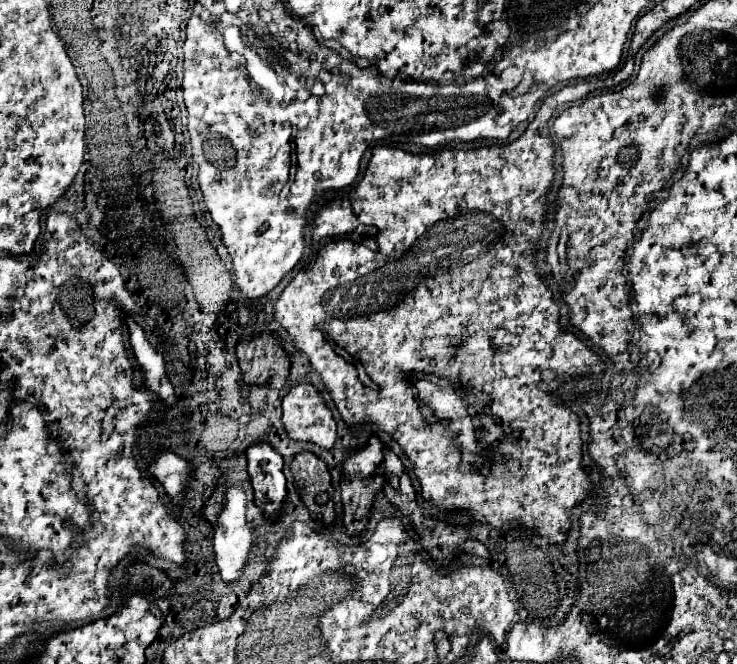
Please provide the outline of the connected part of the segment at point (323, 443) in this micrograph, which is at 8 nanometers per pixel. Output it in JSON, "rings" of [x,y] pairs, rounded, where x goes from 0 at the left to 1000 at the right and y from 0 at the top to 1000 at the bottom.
{"rings":[[[406,578],[384,599],[384,642],[398,663],[425,666],[441,678],[455,669],[455,633],[422,578]]]}

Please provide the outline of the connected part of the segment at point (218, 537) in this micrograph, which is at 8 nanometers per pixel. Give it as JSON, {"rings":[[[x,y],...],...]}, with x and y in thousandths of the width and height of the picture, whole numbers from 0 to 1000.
{"rings":[[[311,732],[308,738],[308,756],[297,774],[294,783],[294,798],[289,807],[289,822],[292,822],[292,846],[297,852],[300,870],[305,880],[316,880],[330,867],[330,858],[335,852],[338,843],[338,831],[341,831],[341,795],[332,783],[332,741],[324,732]]]}

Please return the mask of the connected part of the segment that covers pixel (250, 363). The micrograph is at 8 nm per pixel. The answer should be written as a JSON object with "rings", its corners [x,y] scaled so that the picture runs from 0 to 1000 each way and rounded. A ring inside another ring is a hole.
{"rings":[[[351,503],[343,512],[330,512],[322,518],[322,542],[330,560],[330,572],[335,578],[365,581],[365,584],[384,584],[392,566],[392,536],[379,521],[379,512],[370,503]]]}

